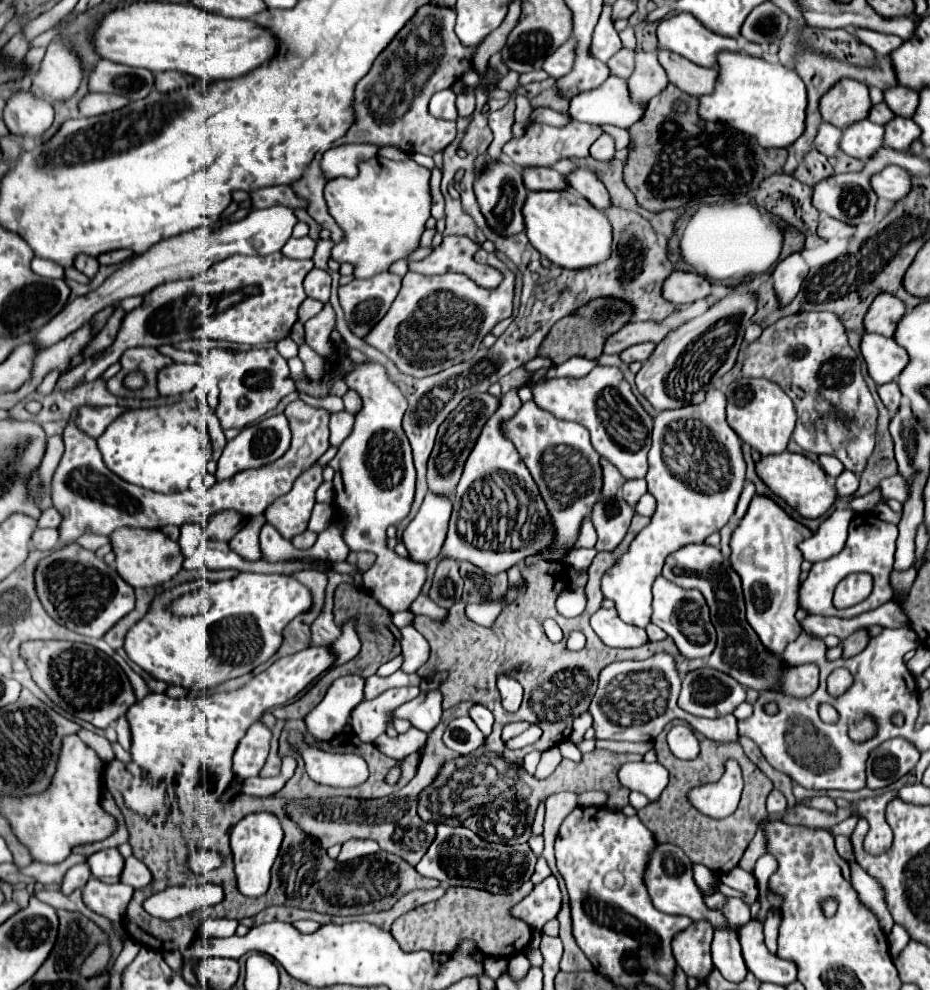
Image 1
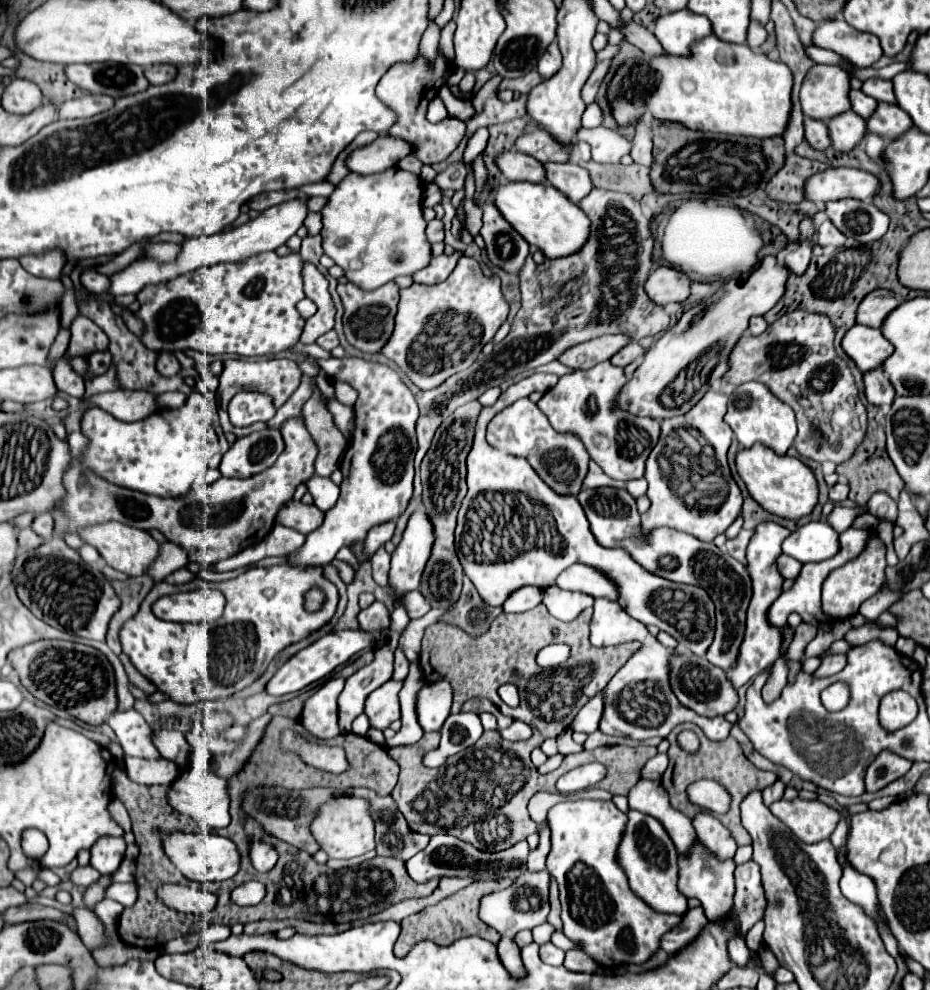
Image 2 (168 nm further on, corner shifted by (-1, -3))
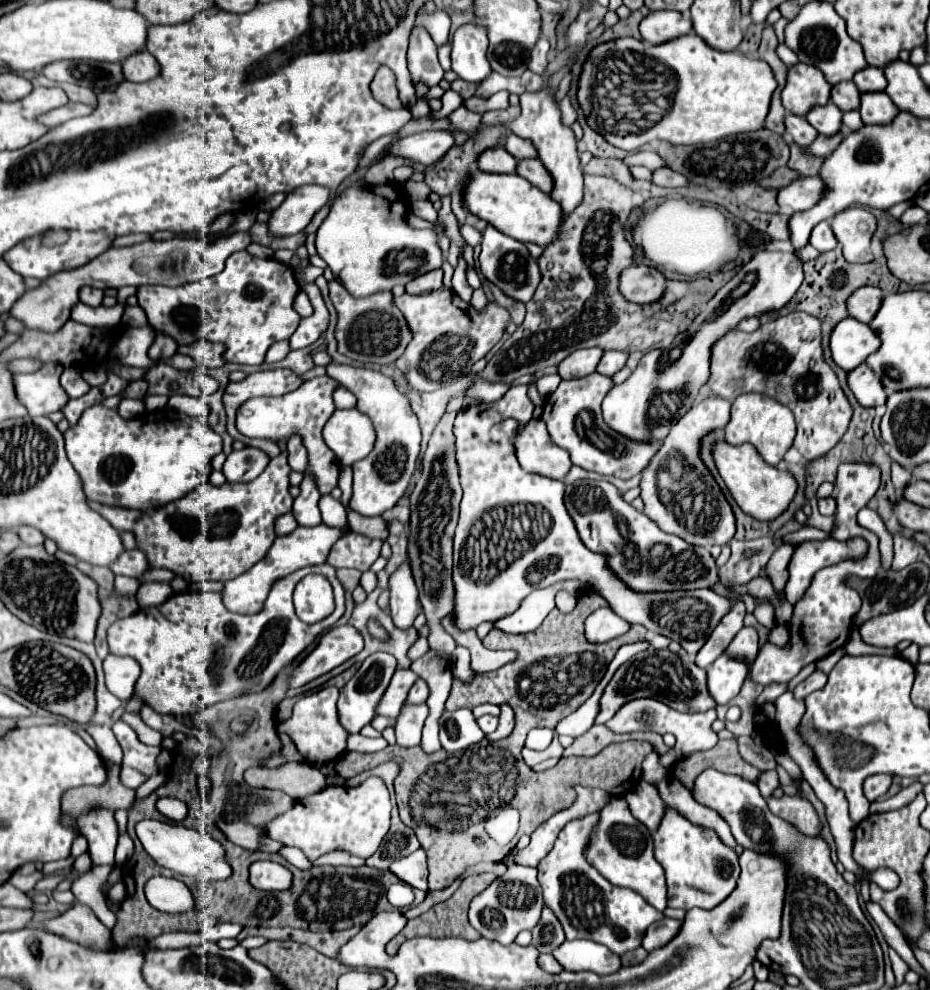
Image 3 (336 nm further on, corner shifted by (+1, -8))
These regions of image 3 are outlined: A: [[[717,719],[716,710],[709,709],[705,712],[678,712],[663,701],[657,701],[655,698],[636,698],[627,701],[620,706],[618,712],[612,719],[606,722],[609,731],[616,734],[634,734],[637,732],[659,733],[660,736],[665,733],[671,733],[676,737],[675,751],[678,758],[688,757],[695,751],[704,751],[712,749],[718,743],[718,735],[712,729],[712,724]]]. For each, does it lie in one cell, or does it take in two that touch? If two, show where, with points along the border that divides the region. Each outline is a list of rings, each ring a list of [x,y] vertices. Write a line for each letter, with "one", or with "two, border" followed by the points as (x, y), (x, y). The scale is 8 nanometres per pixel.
A: one

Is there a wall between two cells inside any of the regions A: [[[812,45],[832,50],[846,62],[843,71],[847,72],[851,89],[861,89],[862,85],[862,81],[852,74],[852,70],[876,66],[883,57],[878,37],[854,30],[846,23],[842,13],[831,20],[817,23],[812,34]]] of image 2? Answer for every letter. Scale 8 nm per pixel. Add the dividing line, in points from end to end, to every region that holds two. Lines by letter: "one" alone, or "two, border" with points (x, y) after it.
A: one

